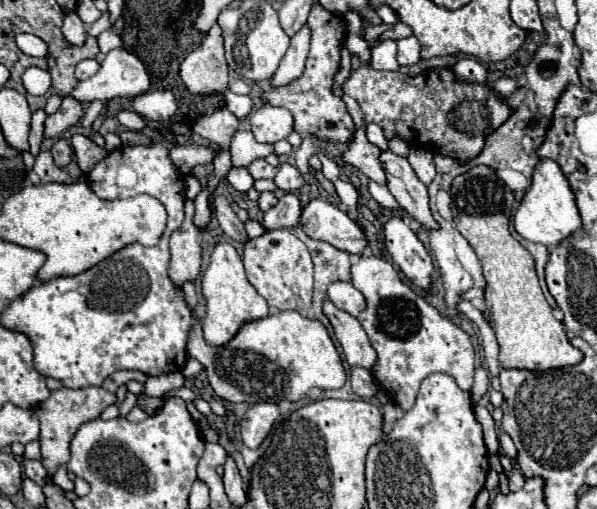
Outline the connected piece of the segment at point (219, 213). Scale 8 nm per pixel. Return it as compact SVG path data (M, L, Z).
M214 195L212 207L214 207L216 217L218 217L218 223L220 223L220 227L222 227L222 231L226 235L230 235L234 241L240 241L240 243L248 241L244 223L236 217L236 213L230 207L230 201L224 195Z

